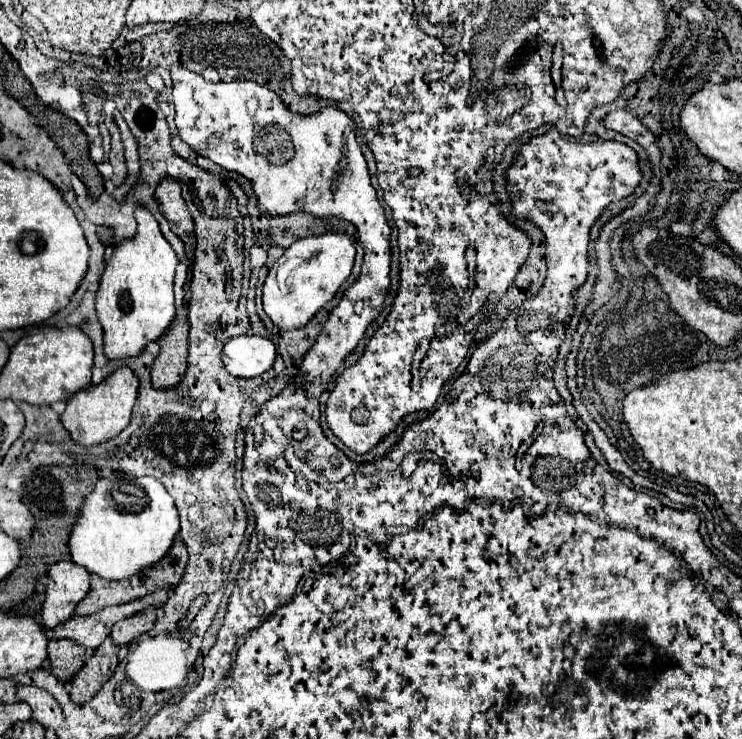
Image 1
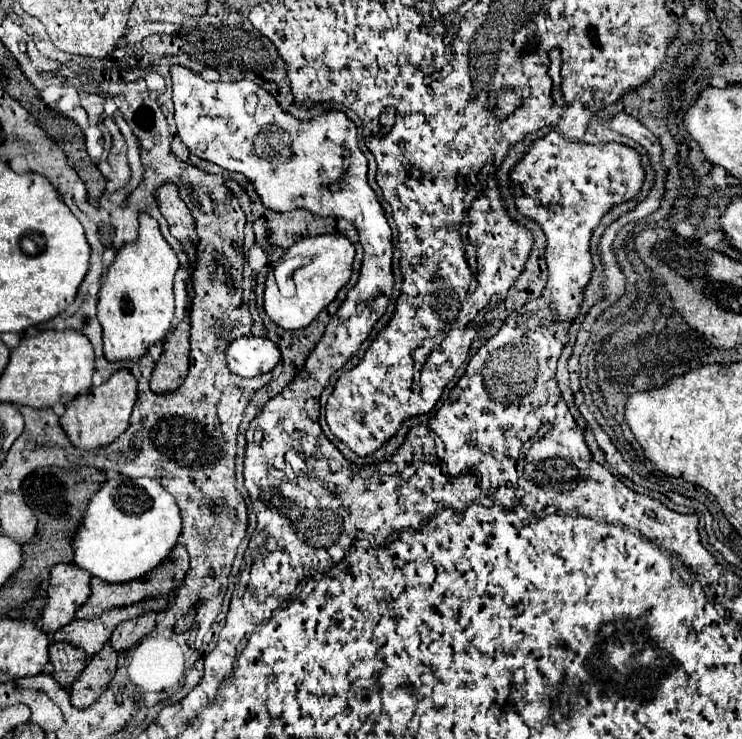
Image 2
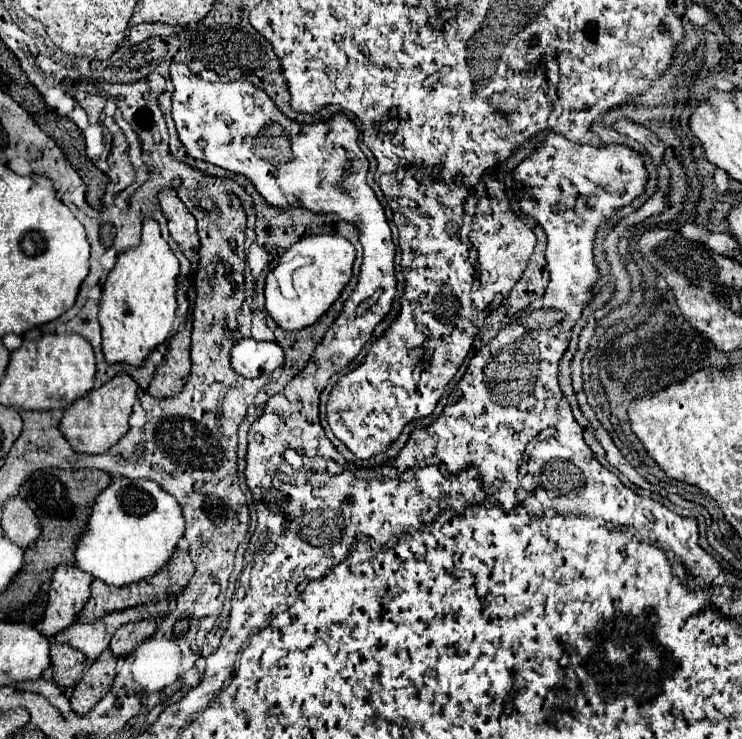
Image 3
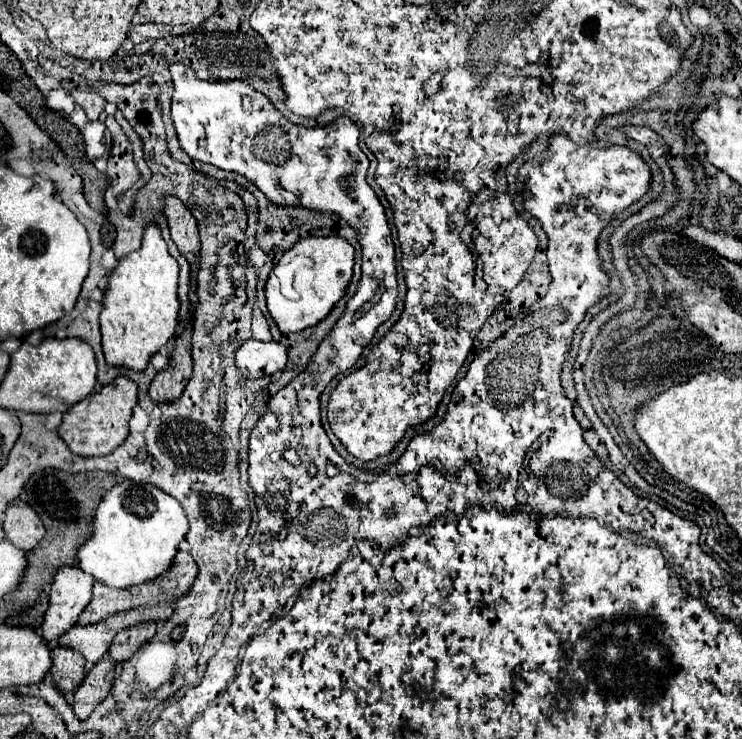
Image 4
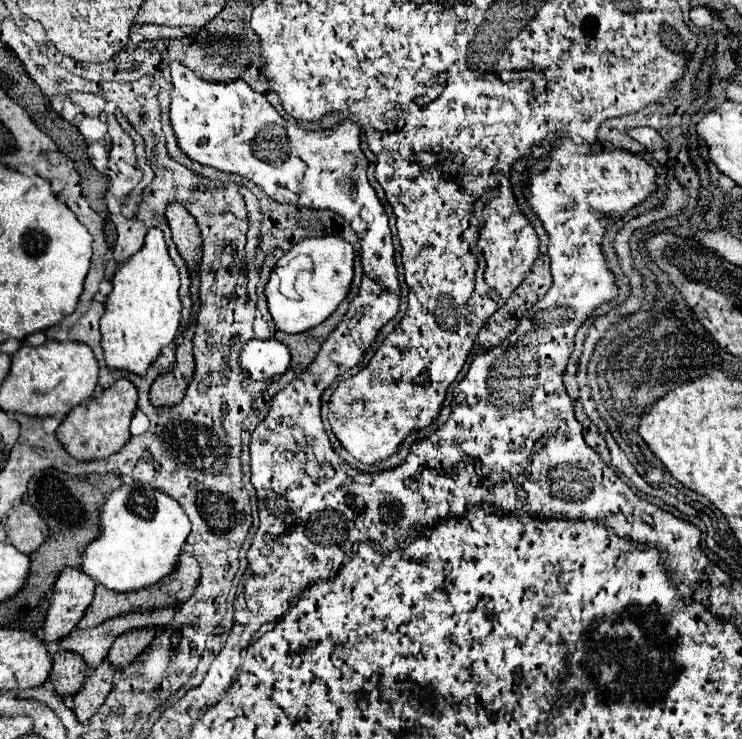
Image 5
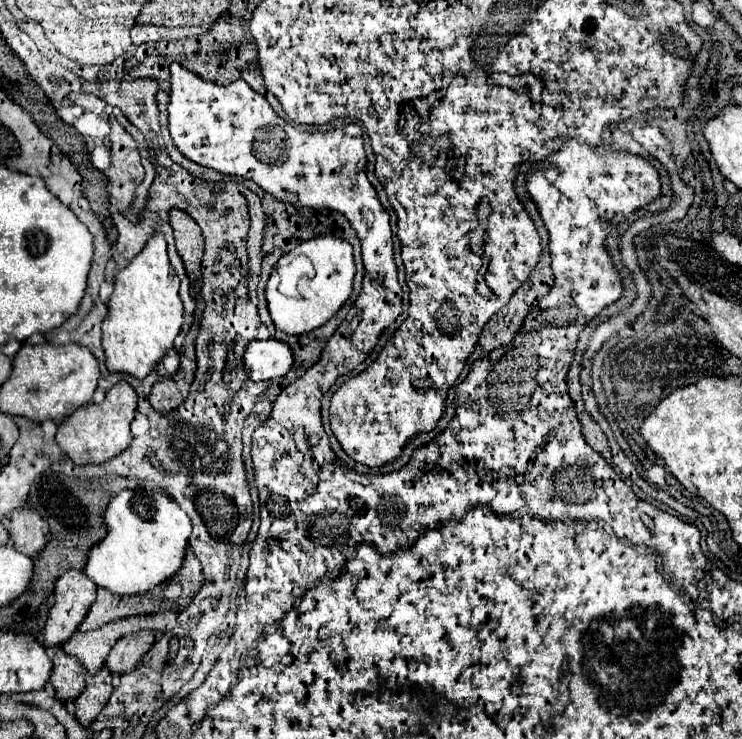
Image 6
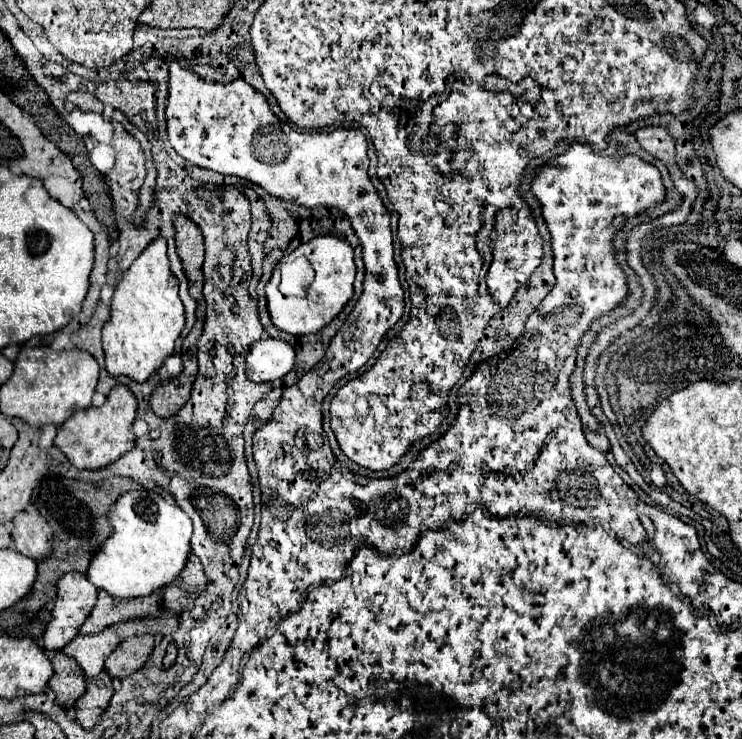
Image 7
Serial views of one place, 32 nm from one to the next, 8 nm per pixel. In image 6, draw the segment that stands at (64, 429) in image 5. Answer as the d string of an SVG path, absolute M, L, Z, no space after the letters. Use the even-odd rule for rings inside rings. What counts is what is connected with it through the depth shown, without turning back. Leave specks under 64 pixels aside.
M120 380L106 392L106 398L102 404L90 402L90 404L84 404L84 408L78 408L76 412L72 412L72 416L68 416L58 426L56 442L76 464L100 464L104 460L110 460L112 456L126 450L132 440L130 422L136 414L134 400L138 400L138 396L134 394L134 388L126 380Z

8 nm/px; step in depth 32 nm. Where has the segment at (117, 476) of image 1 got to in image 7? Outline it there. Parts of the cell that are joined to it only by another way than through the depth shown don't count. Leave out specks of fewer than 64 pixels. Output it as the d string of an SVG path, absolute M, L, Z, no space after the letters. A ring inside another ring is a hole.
M150 490L124 492L112 504L108 520L112 524L112 536L92 556L86 572L98 590L106 590L116 598L148 596L180 574L190 552L192 520L176 502Z

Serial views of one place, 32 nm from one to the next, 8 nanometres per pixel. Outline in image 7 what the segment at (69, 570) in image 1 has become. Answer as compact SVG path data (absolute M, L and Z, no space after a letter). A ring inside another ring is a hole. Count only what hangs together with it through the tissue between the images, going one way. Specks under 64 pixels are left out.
M68 572L58 580L52 618L42 636L46 650L62 650L78 634L96 596L98 588L80 572Z

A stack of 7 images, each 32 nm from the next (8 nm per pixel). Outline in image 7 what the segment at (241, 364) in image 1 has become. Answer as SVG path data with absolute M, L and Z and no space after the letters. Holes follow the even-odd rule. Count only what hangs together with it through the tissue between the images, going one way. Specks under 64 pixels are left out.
M276 338L256 340L246 356L246 374L254 382L272 382L286 376L296 362L294 348Z

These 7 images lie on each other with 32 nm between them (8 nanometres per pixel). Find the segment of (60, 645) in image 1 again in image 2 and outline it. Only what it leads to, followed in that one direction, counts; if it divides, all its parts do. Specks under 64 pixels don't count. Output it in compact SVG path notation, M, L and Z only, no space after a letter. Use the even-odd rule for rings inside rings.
M52 642L48 646L50 662L54 664L54 680L68 688L86 666L86 652L68 642Z

